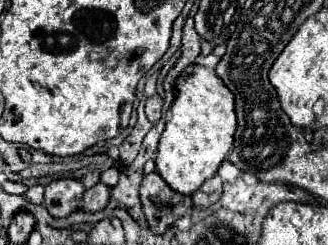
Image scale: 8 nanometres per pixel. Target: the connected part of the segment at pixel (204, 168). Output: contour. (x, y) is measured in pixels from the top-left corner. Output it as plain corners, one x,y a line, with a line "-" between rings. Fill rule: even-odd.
201,64
187,66
177,78
177,98
171,106
171,118
159,138
157,172
159,176
181,194
193,194
201,184
217,174
221,162
233,148
237,120
233,92
217,78
215,68

